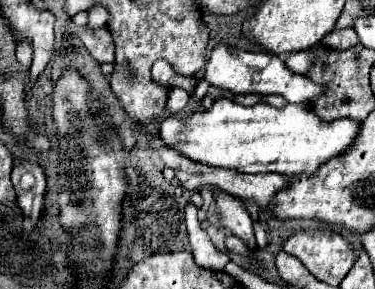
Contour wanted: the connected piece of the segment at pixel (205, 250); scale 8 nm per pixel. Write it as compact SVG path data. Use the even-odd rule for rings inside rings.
M188 203L186 205L186 227L188 227L188 235L190 235L190 247L192 247L194 261L198 267L222 271L230 257L214 247L214 243L210 241L206 231L202 231L196 213L198 213L198 207Z

